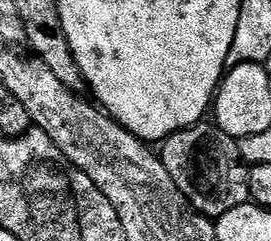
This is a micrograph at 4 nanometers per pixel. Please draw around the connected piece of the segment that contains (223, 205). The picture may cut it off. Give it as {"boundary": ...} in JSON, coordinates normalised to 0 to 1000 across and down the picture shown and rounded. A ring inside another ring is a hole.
{"boundary":[[[745,502],[716,527],[683,527],[638,560],[620,560],[590,598],[587,639],[616,718],[631,718],[631,751],[646,751],[646,768],[683,805],[697,846],[734,884],[768,892],[775,909],[797,917],[823,884],[923,838],[919,693],[889,643],[886,589],[823,552],[823,535],[782,506]]]}

